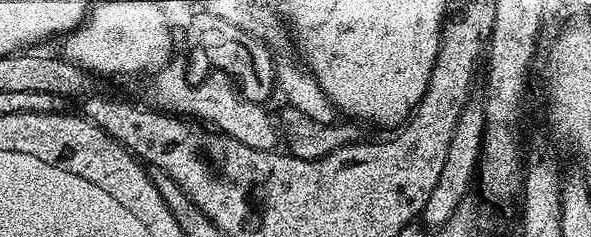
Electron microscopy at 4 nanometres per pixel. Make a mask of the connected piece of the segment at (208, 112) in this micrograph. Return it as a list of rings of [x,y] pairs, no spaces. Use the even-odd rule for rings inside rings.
[[[173,58],[158,71],[151,73],[150,80],[152,82],[148,88],[148,96],[161,112],[191,118],[196,122],[209,120],[216,127],[213,129],[217,133],[234,138],[242,142],[242,146],[250,146],[254,150],[271,152],[281,143],[282,133],[273,113],[271,116],[264,104],[255,104],[245,98],[243,92],[224,72],[212,70],[201,80],[195,81],[188,76],[187,63],[183,59]]]

